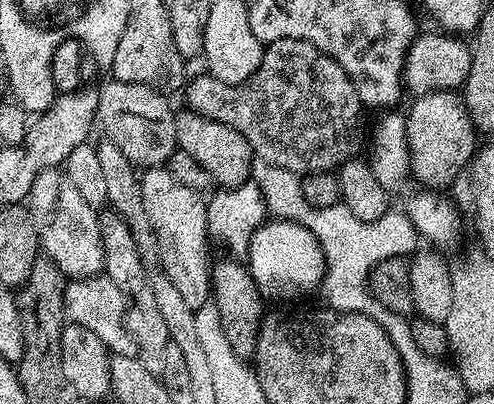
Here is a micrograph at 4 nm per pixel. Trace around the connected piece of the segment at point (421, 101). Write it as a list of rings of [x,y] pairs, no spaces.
[[[446,89],[445,91],[433,91],[412,100],[411,110],[406,110],[407,122],[407,149],[411,153],[411,167],[416,178],[424,181],[424,186],[435,191],[446,190],[446,185],[451,185],[459,177],[459,172],[470,166],[476,152],[475,136],[477,130],[471,121],[467,105],[463,102],[458,92]]]

